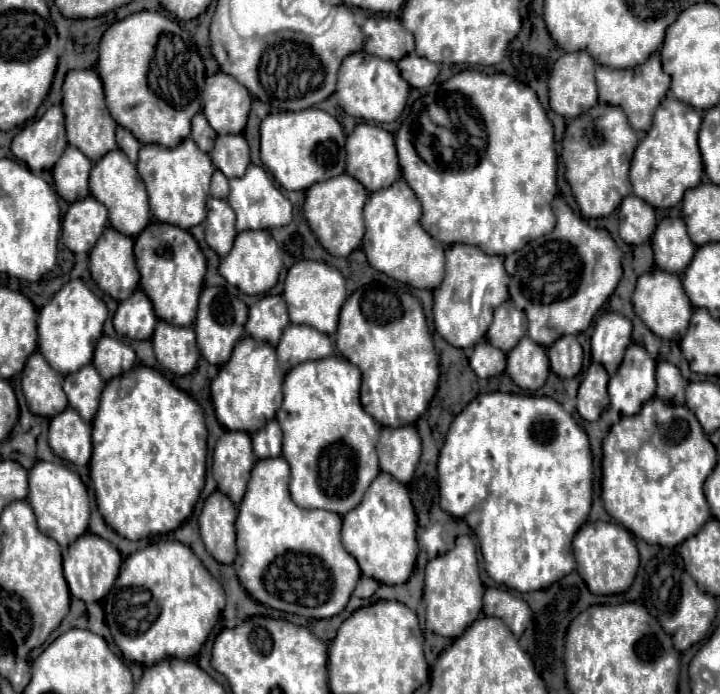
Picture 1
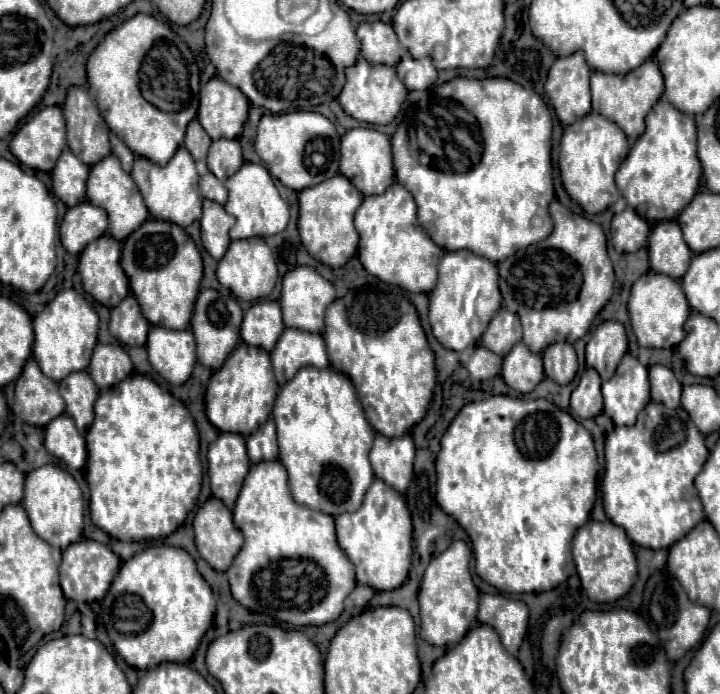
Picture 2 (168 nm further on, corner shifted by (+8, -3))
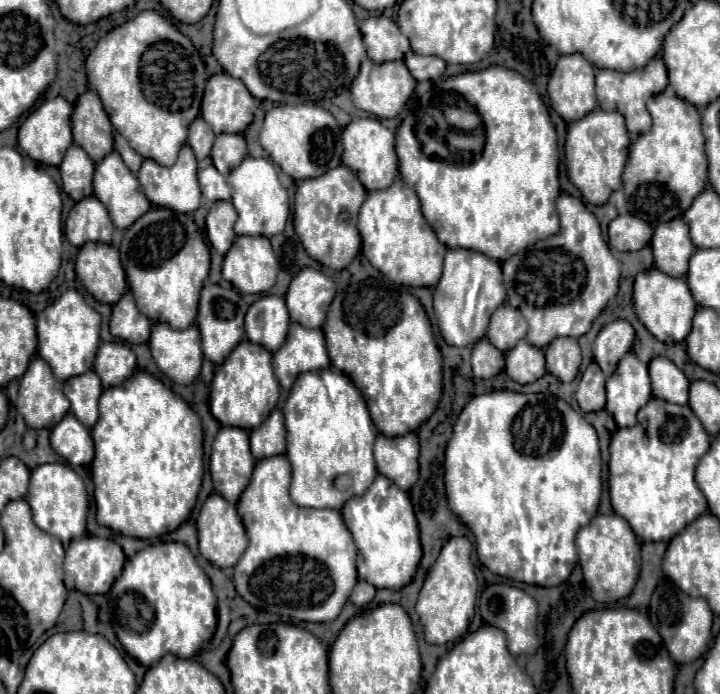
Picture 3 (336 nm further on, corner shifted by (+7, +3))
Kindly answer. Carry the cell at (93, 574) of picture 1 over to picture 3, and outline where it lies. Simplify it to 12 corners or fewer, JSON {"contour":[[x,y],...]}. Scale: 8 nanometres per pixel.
{"contour":[[72,540],[66,586],[106,594],[124,566],[114,540]]}

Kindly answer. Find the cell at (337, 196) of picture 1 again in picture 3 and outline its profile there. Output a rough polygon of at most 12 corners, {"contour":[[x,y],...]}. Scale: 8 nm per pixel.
{"contour":[[346,166],[298,182],[294,228],[330,270],[360,252],[366,190]]}

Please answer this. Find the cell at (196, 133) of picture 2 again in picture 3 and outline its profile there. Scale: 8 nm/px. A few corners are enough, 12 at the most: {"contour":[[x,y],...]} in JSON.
{"contour":[[202,116],[188,130],[198,160],[210,156],[214,132]]}

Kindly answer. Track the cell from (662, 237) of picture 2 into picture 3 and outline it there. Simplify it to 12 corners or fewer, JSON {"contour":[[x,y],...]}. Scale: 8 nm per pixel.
{"contour":[[682,218],[656,226],[650,246],[658,270],[688,272],[694,244]]}

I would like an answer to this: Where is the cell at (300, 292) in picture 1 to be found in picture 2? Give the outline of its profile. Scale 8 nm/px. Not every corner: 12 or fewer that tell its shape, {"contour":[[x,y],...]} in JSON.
{"contour":[[309,266],[283,278],[285,326],[323,332],[335,286]]}

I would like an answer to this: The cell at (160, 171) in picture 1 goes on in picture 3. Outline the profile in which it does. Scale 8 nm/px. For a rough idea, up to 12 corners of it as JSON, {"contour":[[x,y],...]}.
{"contour":[[196,156],[144,160],[136,176],[154,206],[190,214],[202,202]]}

